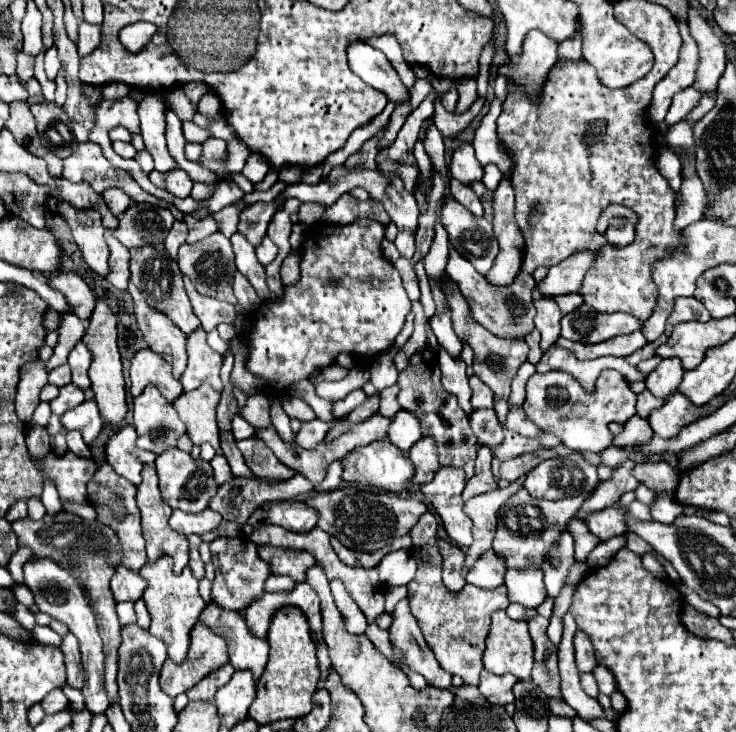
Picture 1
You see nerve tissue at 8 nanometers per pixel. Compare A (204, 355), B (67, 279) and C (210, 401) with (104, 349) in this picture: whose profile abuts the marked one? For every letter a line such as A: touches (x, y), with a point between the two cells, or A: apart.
A: apart
B: touches (92, 310)
C: apart

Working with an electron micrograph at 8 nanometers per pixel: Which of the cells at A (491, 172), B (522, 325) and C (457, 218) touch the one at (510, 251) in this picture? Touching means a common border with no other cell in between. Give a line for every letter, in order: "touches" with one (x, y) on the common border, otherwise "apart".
A: touches (499, 183)
B: touches (500, 285)
C: touches (497, 244)

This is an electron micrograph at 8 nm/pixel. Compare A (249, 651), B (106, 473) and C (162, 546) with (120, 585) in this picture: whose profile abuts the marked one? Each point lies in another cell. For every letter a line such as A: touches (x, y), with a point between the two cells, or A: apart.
A: apart
B: touches (128, 568)
C: apart

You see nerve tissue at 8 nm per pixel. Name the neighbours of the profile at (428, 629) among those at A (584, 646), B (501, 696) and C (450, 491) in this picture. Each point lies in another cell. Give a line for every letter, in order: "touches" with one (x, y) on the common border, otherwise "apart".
A: apart
B: touches (479, 677)
C: touches (434, 512)

